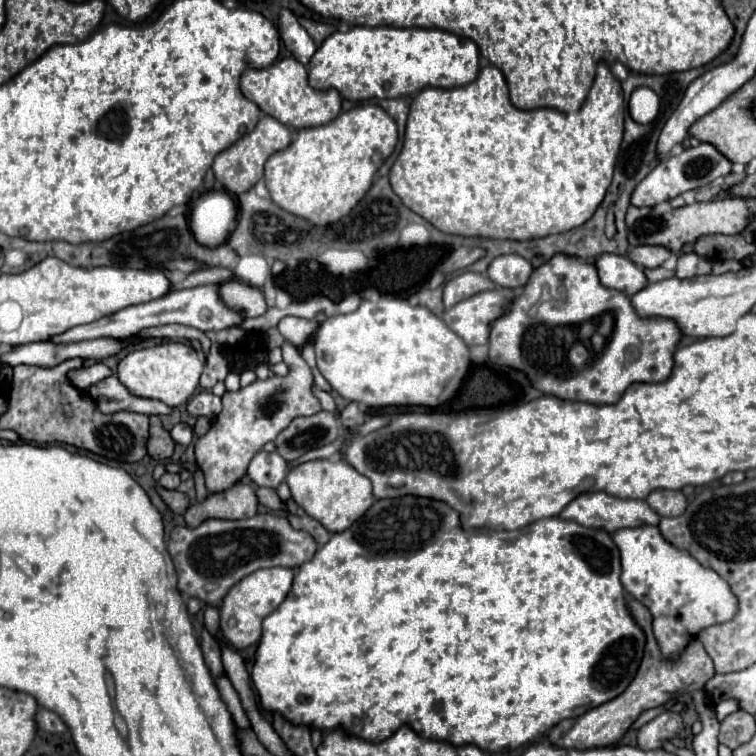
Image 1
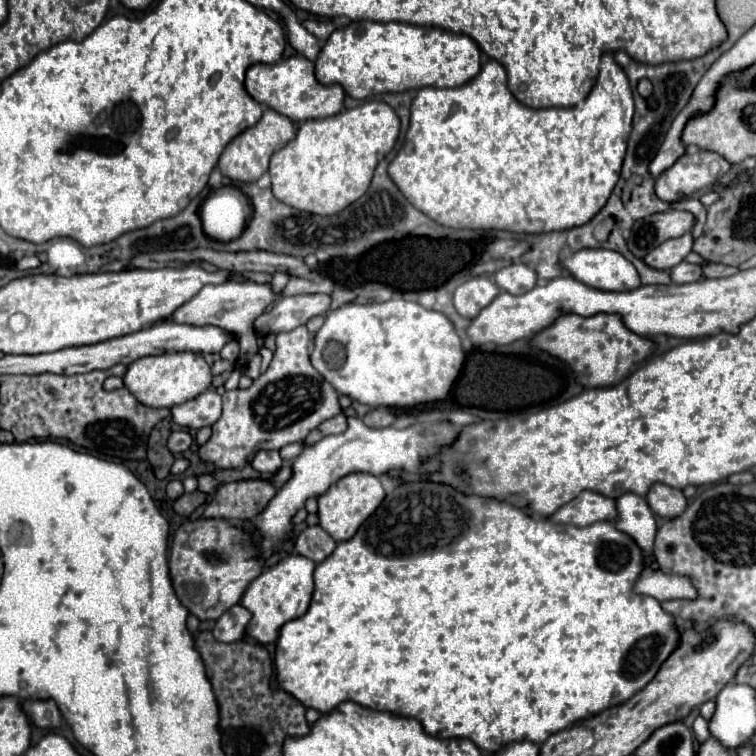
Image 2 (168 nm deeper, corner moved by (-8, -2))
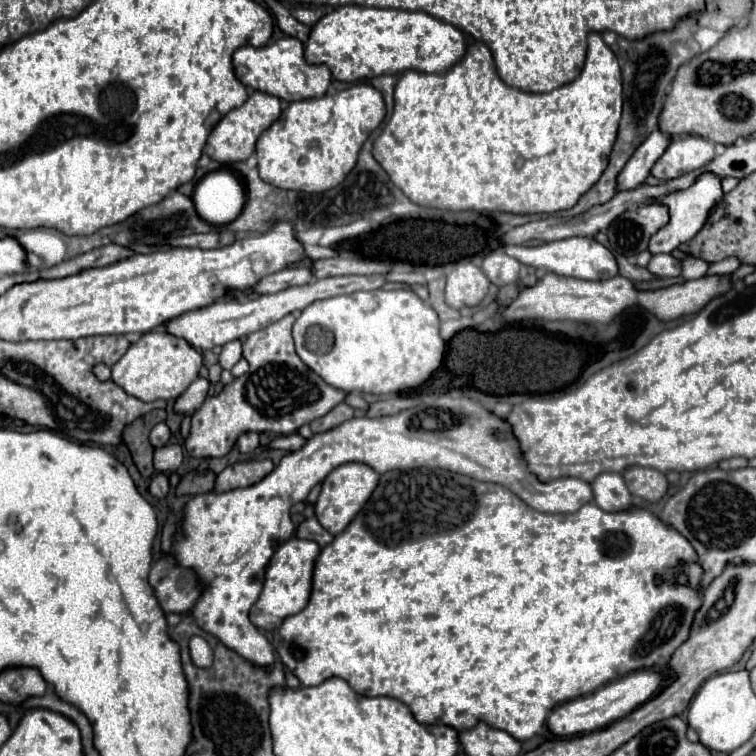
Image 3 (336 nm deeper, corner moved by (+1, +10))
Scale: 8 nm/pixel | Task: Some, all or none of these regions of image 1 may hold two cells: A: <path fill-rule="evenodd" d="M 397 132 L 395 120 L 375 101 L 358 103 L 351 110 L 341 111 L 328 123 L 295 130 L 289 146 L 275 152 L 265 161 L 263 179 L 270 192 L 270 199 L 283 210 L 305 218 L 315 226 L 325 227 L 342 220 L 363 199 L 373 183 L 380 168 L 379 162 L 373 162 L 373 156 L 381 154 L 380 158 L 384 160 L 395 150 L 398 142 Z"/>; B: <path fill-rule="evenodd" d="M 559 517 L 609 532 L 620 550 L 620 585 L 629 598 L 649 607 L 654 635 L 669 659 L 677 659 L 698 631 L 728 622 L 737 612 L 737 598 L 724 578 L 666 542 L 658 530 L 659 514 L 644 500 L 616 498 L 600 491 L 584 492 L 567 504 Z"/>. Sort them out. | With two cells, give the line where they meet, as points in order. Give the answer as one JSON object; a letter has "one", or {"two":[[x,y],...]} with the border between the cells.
{"A":"one","B":{"two":[[657,526],[649,523],[626,526],[617,529],[610,535]]}}

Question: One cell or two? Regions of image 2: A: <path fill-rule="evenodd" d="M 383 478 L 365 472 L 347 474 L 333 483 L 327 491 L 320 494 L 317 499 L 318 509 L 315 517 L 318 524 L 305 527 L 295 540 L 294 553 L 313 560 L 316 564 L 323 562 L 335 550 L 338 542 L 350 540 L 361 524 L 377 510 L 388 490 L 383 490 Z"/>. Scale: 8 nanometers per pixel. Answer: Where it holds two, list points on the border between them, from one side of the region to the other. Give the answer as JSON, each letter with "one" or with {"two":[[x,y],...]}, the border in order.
{"A":{"two":[[317,524],[328,533],[337,543]]}}

